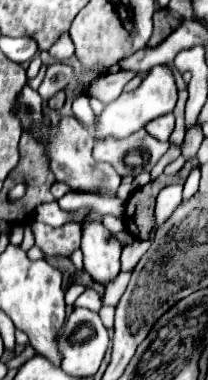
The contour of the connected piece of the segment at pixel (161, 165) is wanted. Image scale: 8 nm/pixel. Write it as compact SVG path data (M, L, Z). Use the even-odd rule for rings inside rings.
M171 144L166 154L158 161L156 166L152 168L150 171L151 174L151 181L155 180L160 174L163 173L164 168L170 164L172 161L174 161L176 158L178 158L182 153L182 144L179 146L176 146L174 144Z

